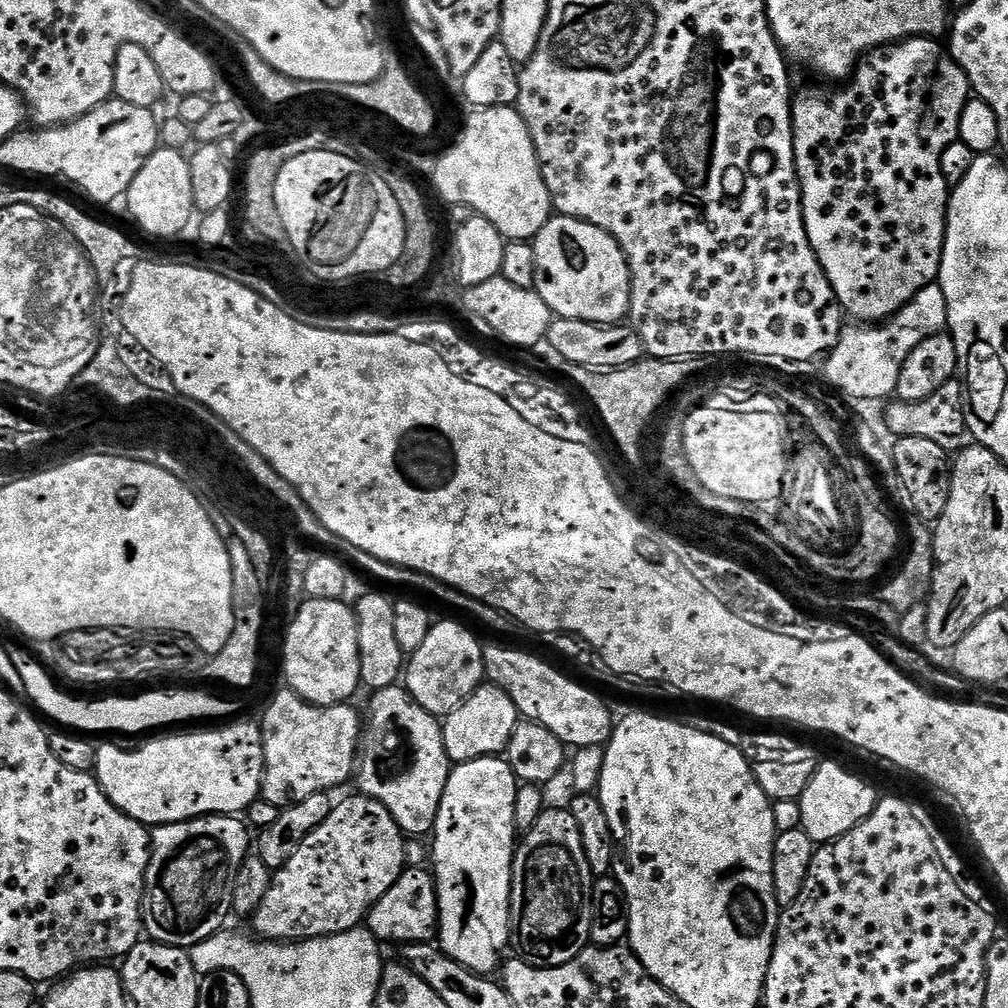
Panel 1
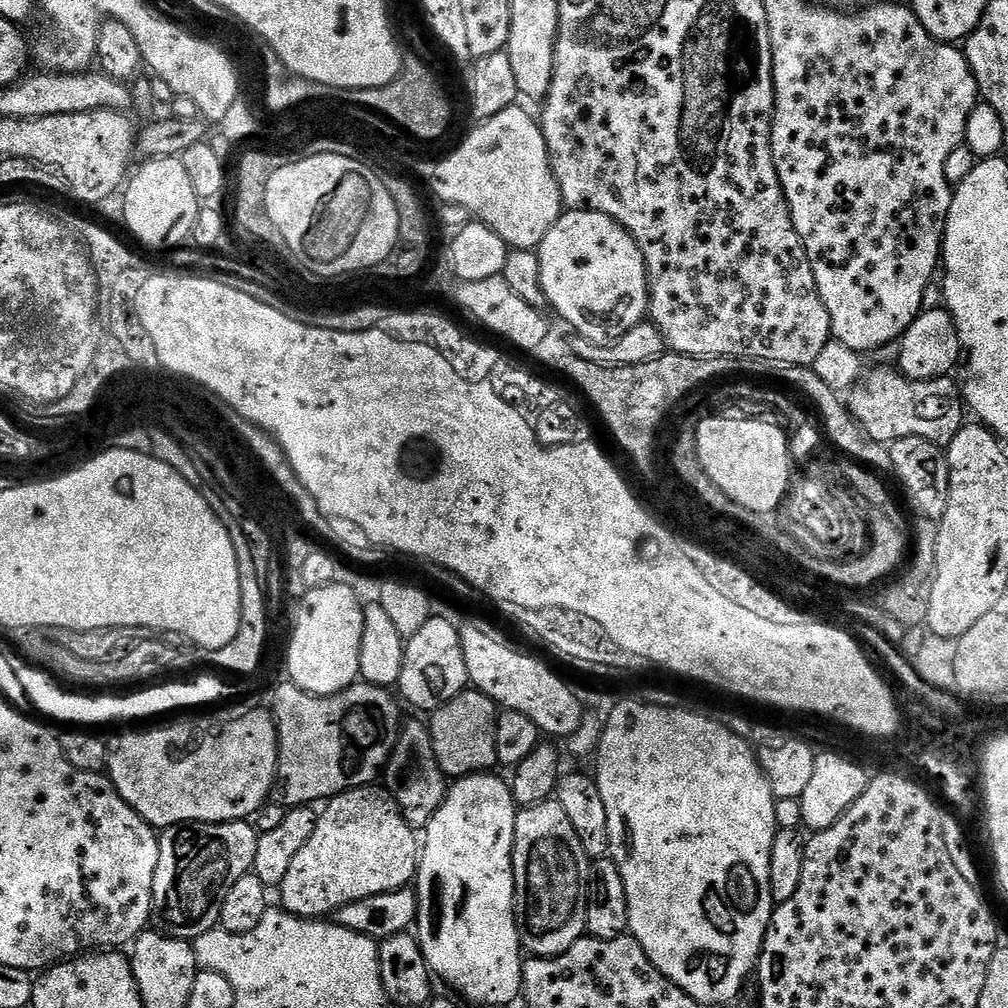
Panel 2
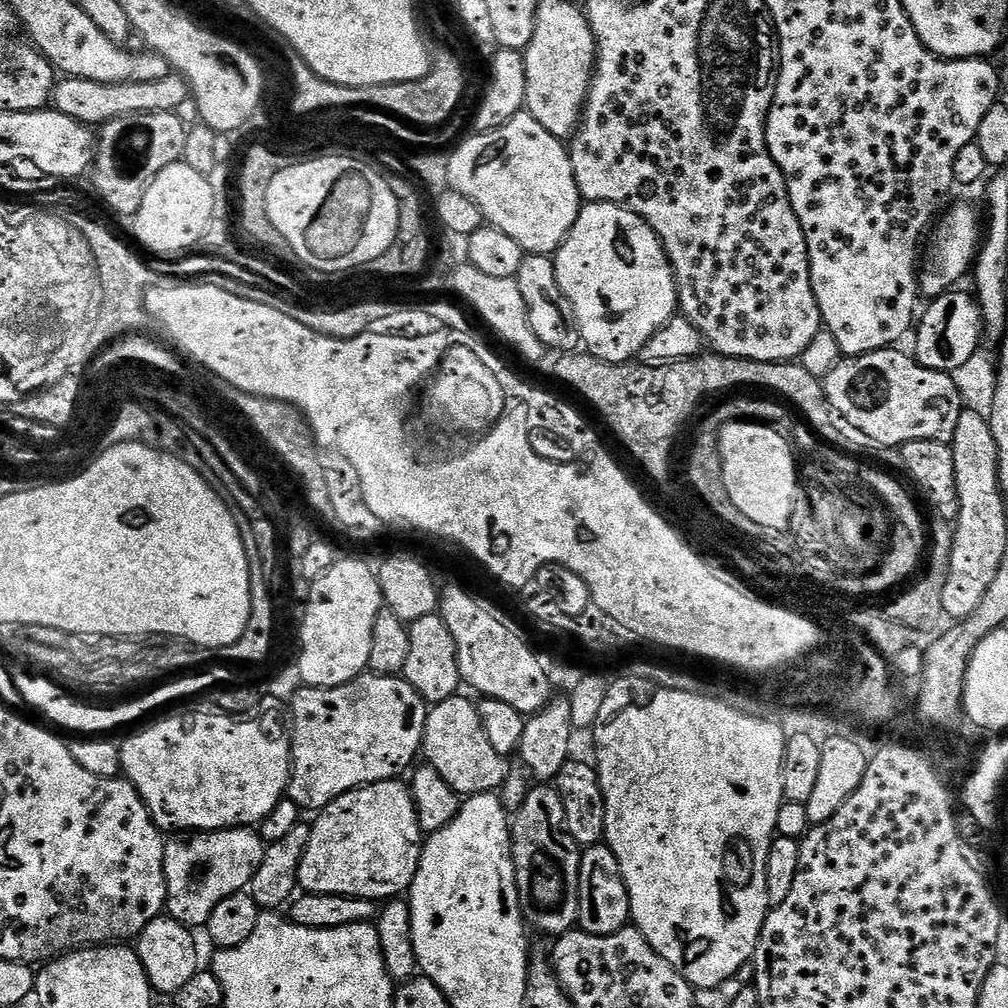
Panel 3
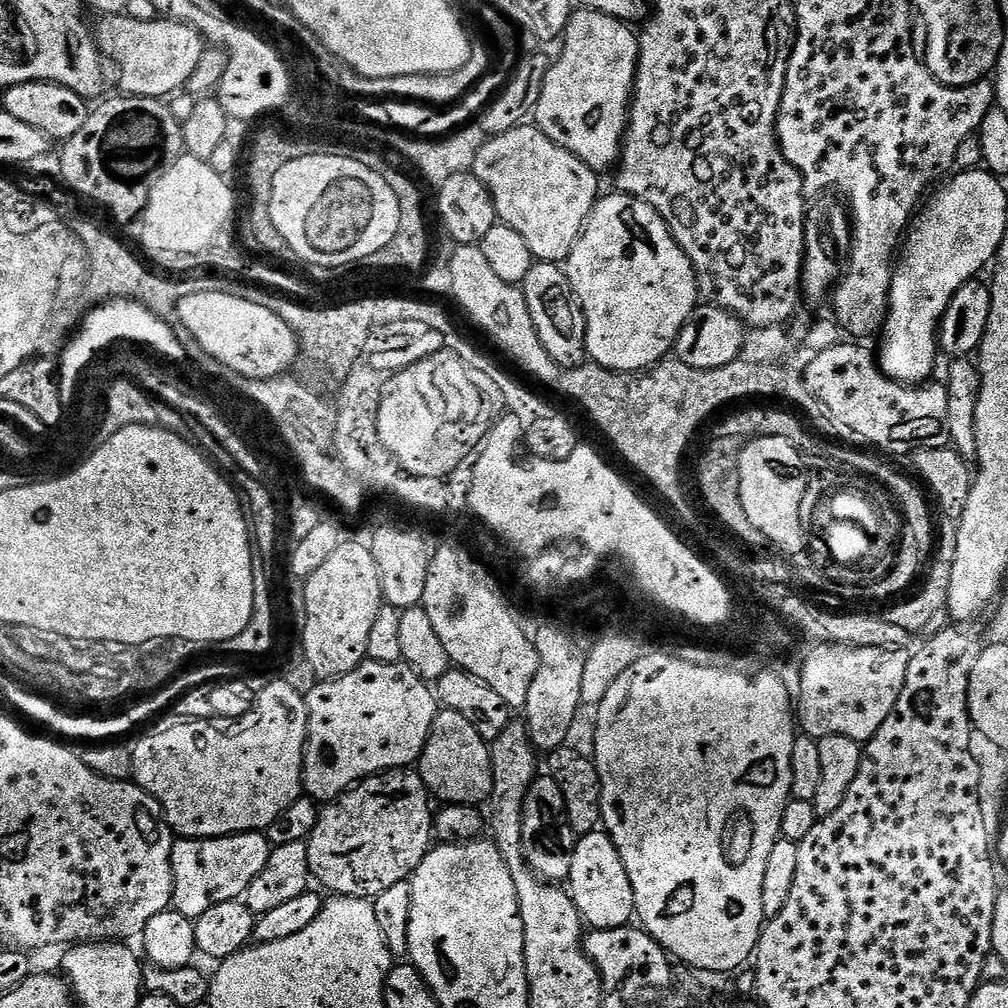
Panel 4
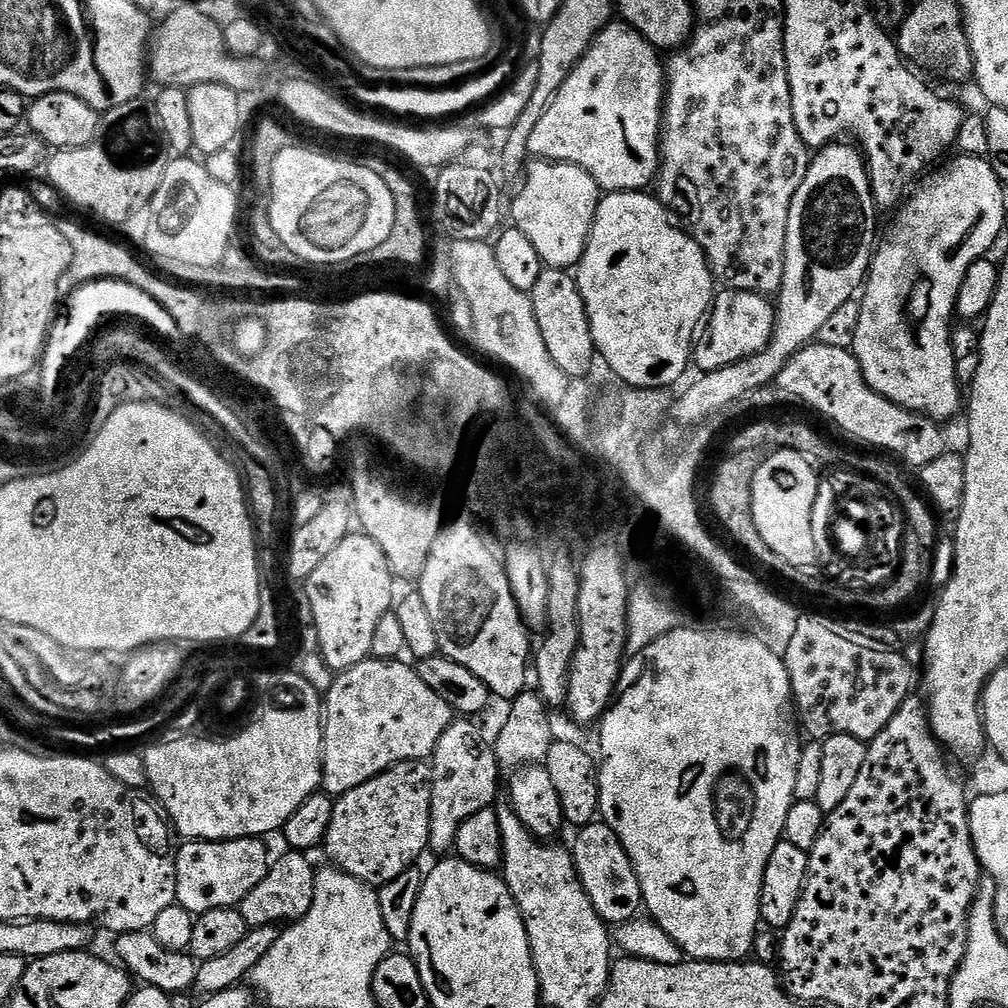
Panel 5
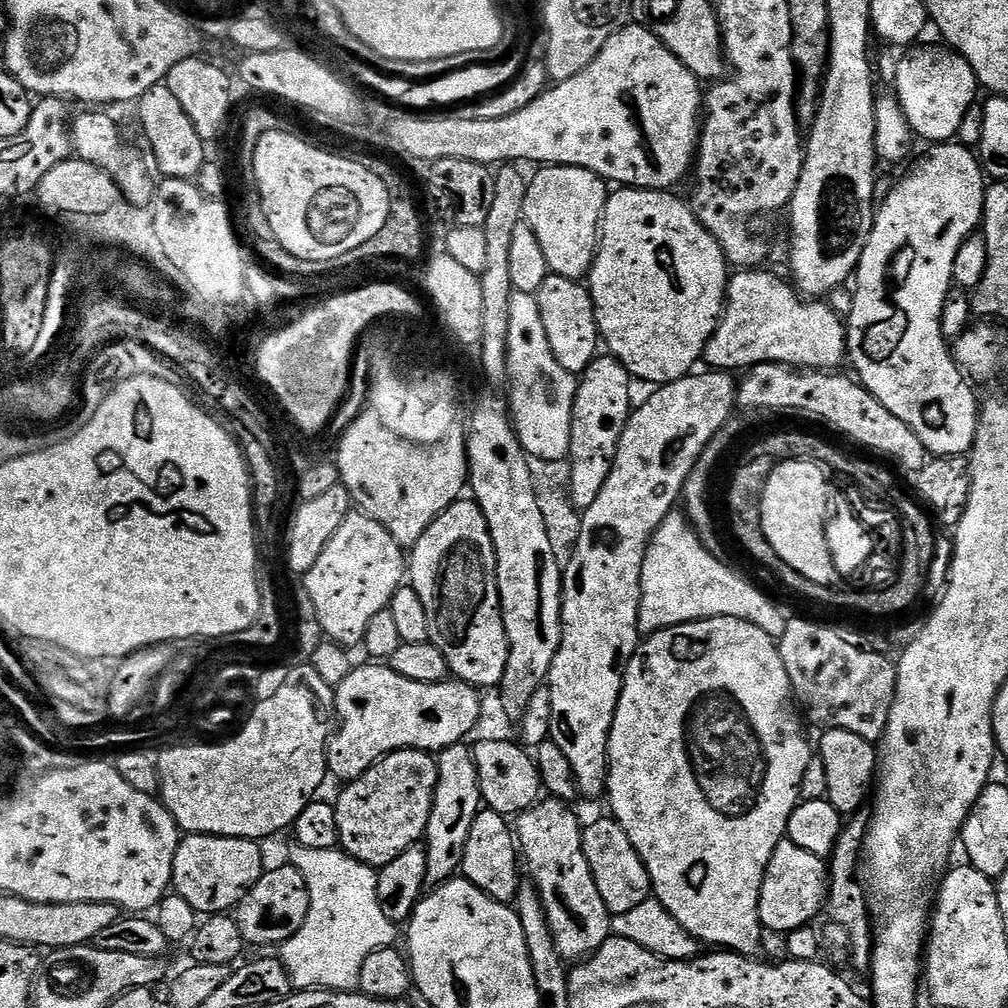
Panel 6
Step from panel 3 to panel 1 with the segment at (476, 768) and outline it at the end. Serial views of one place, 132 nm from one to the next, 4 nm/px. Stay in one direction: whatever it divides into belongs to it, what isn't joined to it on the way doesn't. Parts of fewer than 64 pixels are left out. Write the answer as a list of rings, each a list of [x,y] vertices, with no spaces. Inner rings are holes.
[[[491,682],[481,684],[470,698],[466,698],[453,712],[443,717],[442,727],[449,761],[458,765],[507,753],[510,738],[521,719],[520,711],[516,709],[506,690]]]

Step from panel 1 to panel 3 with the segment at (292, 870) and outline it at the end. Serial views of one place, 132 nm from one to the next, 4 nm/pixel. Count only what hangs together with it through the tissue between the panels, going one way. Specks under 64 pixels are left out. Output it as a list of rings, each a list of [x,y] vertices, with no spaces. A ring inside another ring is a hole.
[[[403,779],[383,780],[377,784],[363,784],[361,788],[355,788],[353,792],[342,794],[334,802],[330,802],[326,807],[319,809],[317,820],[312,824],[312,833],[310,834],[310,842],[306,846],[306,854],[302,858],[302,866],[300,867],[299,887],[304,892],[317,892],[318,894],[342,894],[343,896],[353,896],[354,898],[366,898],[377,902],[387,902],[393,898],[400,898],[411,889],[414,878],[418,874],[418,866],[420,865],[420,856],[424,852],[426,843],[425,833],[420,831],[420,823],[418,822],[418,814],[414,806],[414,798],[412,797],[412,789],[407,783],[403,784]]]

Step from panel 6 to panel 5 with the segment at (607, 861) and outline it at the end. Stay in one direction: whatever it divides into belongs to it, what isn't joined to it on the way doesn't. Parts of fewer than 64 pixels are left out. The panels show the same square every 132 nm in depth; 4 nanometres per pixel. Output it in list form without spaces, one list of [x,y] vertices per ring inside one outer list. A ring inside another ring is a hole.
[[[593,822],[575,833],[576,841],[570,844],[570,851],[578,878],[598,914],[609,926],[619,926],[641,915],[644,895],[638,882],[636,867],[630,862],[618,834],[603,822]]]

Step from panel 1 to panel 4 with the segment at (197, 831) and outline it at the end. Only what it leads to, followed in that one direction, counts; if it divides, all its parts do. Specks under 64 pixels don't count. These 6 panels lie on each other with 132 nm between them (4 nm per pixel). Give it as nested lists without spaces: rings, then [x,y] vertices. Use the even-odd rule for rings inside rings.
[[[263,831],[177,839],[172,846],[171,907],[195,922],[202,914],[206,914],[206,910],[210,910],[210,906],[241,899],[250,882],[262,874],[269,851],[268,838]]]

